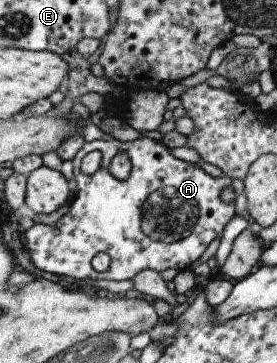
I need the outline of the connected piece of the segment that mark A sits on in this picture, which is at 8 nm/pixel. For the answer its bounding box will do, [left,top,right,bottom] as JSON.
[25,136,235,281]

